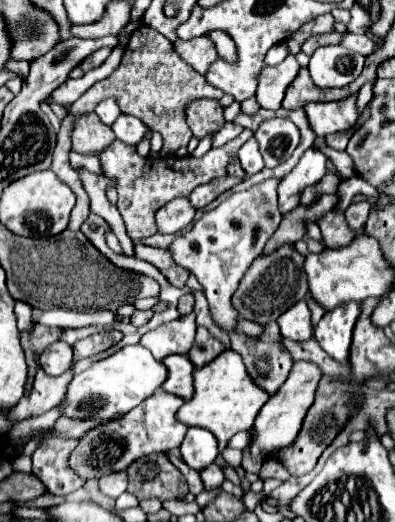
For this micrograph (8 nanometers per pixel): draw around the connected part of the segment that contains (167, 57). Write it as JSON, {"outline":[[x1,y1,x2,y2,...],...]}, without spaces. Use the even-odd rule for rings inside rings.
{"outline":[[141,26,139,30,133,32,127,48,125,48,125,56,119,64,119,68,107,76,105,80,93,84,67,112,65,120,61,120,61,130,57,134,57,148,53,154,53,164,51,170,75,192,77,196,77,204,71,212,71,220,69,220,69,230,79,230,81,224,87,220,89,216,89,198,87,192,81,186,81,180,77,176,77,172,71,168,69,164,69,150,71,150,71,128,73,122,79,116,85,116,89,112,95,110,95,106,109,98,115,96,121,112,123,114,131,114,137,116,139,120,143,120,151,130,157,130,163,136,163,150,159,152,161,158,167,158,171,152,179,150,181,146,187,146,191,140,191,130,185,122,185,106,189,100,193,98,221,98,225,92,221,92,219,88,207,84,207,80,195,72,185,60,181,60,181,56,177,56,173,42,167,40,163,34,159,34,155,28,149,26]]}

